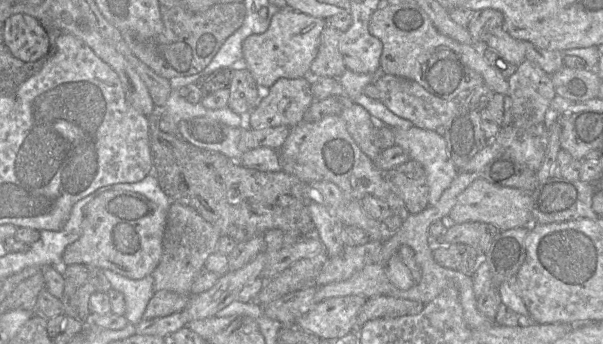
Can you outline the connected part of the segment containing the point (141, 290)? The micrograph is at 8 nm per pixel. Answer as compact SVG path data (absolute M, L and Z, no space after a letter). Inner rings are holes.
M104 269L104 274L112 288L124 295L128 322L136 326L142 319L146 307L154 295L154 279L152 275L134 280L112 270Z

